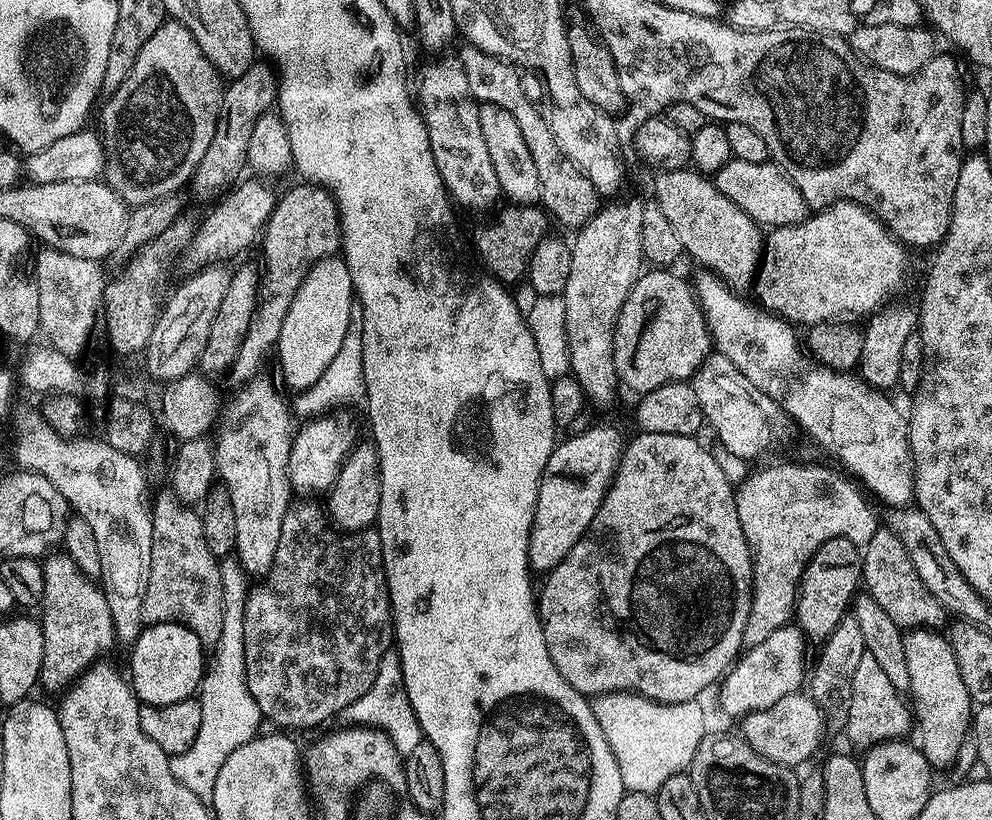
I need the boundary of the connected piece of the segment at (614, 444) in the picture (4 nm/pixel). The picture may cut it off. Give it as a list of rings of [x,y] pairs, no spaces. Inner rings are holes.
[[[600,426],[586,430],[586,434],[561,439],[552,449],[550,458],[546,462],[544,476],[540,479],[538,502],[534,510],[534,522],[528,543],[528,562],[533,573],[547,574],[551,572],[586,535],[590,522],[594,522],[594,514],[598,514],[598,506],[602,506],[608,487],[612,485],[612,476],[620,465],[621,451],[622,439],[620,440],[619,434],[612,428],[600,428]]]

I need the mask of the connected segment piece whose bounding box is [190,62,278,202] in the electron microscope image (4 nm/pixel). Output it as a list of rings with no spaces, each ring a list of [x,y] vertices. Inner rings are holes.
[[[254,63],[250,70],[246,70],[246,74],[236,80],[227,81],[220,98],[220,117],[214,130],[214,138],[210,138],[210,147],[206,154],[202,154],[202,162],[198,162],[190,181],[190,189],[192,188],[198,199],[209,202],[219,200],[245,175],[249,167],[247,150],[250,147],[250,136],[254,131],[255,122],[262,118],[277,100],[278,76],[271,63]]]

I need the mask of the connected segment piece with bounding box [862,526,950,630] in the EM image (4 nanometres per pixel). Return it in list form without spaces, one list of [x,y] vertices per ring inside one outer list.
[[[877,527],[876,533],[872,535],[868,544],[863,545],[862,551],[864,553],[864,561],[862,562],[863,587],[866,589],[867,595],[873,596],[878,602],[878,606],[882,606],[882,610],[886,610],[886,614],[890,614],[890,619],[900,629],[940,630],[943,629],[944,623],[946,623],[945,625],[949,623],[948,609],[942,606],[942,602],[938,602],[938,598],[934,598],[934,594],[930,594],[930,590],[926,590],[926,586],[922,586],[922,578],[918,578],[918,574],[910,562],[910,554],[906,554],[906,546],[902,546],[902,542],[888,527]]]

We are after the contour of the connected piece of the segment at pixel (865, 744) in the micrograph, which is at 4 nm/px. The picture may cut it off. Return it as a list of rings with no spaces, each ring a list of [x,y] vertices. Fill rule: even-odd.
[[[864,655],[862,662],[854,670],[854,682],[850,696],[850,714],[846,725],[848,740],[856,748],[869,750],[886,740],[899,740],[907,737],[914,728],[914,713],[909,701],[902,697],[901,689],[895,688],[886,676],[882,666],[874,658]]]

